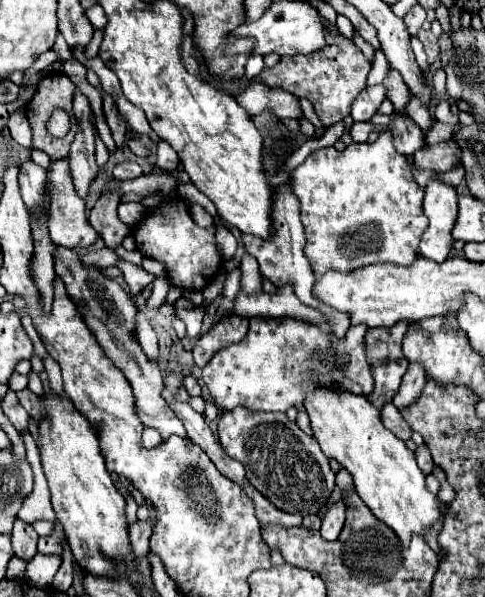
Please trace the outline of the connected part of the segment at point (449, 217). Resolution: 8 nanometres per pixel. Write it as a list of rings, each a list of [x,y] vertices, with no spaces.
[[[440,180],[426,184],[424,214],[430,220],[420,238],[420,256],[434,262],[444,262],[450,256],[454,238],[452,228],[458,218],[458,194],[456,188]]]

